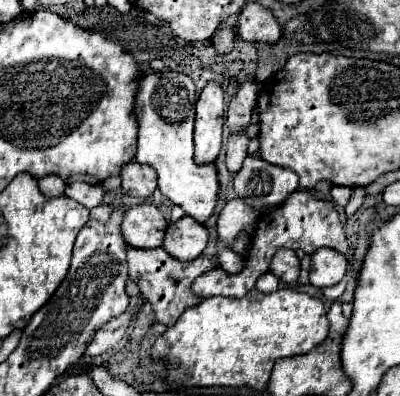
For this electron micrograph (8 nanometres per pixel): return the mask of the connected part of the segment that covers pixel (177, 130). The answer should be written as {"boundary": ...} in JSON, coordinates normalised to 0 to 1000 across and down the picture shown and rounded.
{"boundary":[[[365,177],[350,192],[340,227],[340,308],[345,308],[345,384],[340,409],[375,414],[395,434],[395,475],[435,515],[455,520],[470,545],[510,566],[535,535],[545,505],[540,419],[485,414],[485,263],[490,227],[475,192],[410,177]]]}

